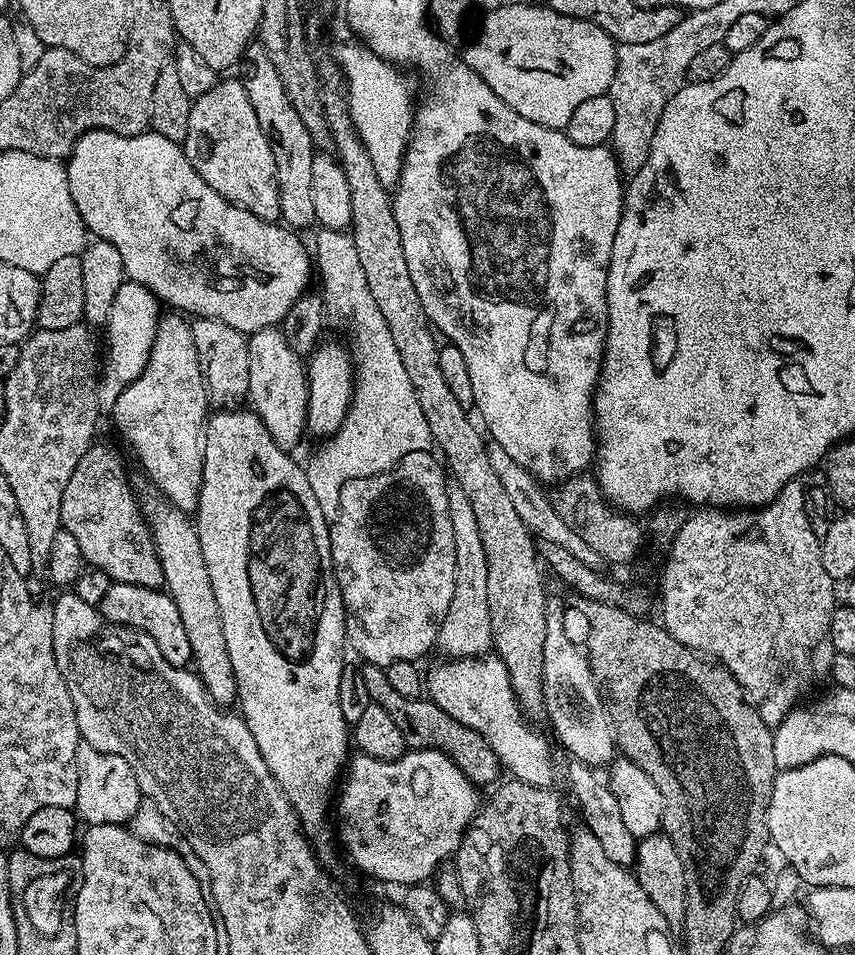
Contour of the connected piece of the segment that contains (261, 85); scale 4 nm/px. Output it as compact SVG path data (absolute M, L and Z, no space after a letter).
M259 42L249 44L242 61L242 79L246 92L250 94L250 104L258 114L258 122L262 122L262 130L274 150L276 159L276 181L278 182L278 202L280 203L280 220L293 230L313 227L316 224L314 214L314 197L312 196L312 160L317 149L312 147L310 133L298 118L298 110L290 106L290 98L286 98L286 90L282 87L282 78L278 78L278 69L270 62L270 54Z

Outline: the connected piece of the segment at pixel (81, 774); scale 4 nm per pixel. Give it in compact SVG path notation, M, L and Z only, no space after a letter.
M81 743L78 750L78 798L74 809L85 825L127 825L142 802L140 783L126 758L118 754L106 754L89 744Z

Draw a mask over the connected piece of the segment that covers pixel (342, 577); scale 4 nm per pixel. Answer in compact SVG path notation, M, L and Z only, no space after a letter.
M431 451L406 454L390 470L370 478L354 478L346 482L340 491L340 505L338 518L330 524L330 554L332 555L332 569L342 594L344 603L344 631L347 643L361 656L361 661L377 664L387 669L394 662L407 660L419 661L419 656L427 654L436 644L436 635L440 632L442 622L446 618L446 610L450 610L450 598L454 598L454 578L456 577L456 563L454 562L454 530L450 527L450 506L448 505L448 490L450 487L446 468Z

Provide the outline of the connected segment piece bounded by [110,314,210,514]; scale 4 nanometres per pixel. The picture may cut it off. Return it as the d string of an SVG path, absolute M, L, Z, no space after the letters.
M165 315L161 319L146 370L118 394L110 416L116 419L117 430L136 451L145 474L164 491L163 499L192 514L202 490L210 397L198 362L192 325L183 315L172 315L176 316Z

